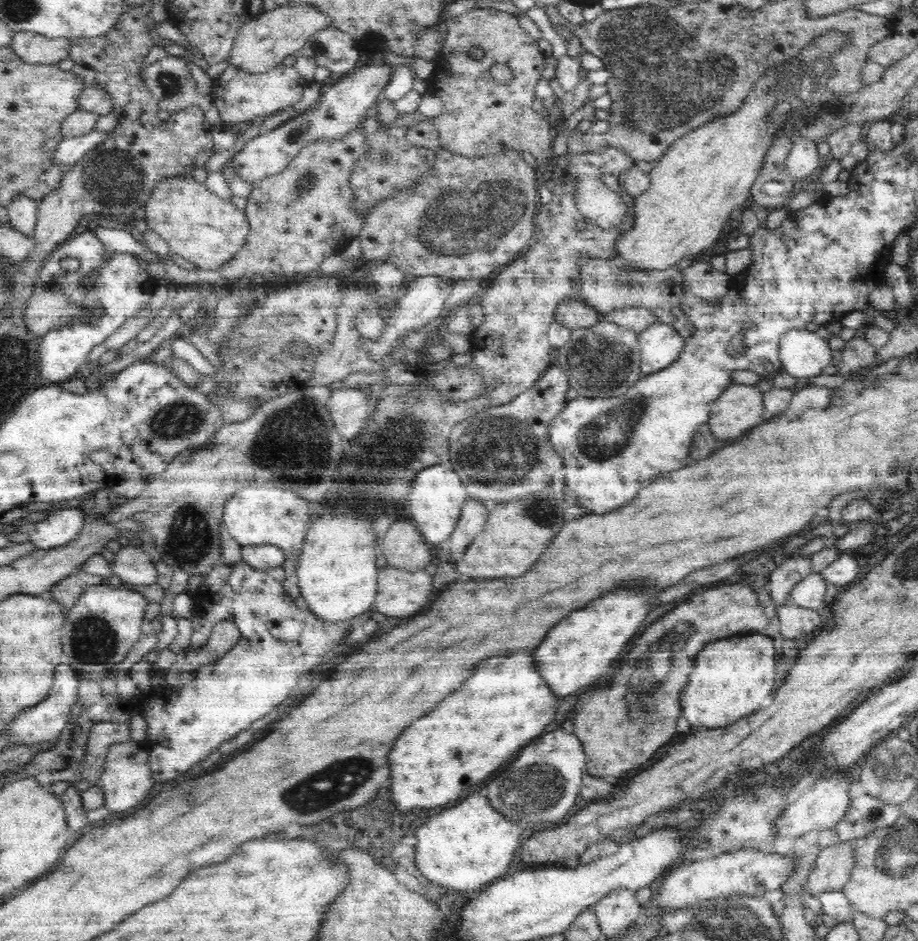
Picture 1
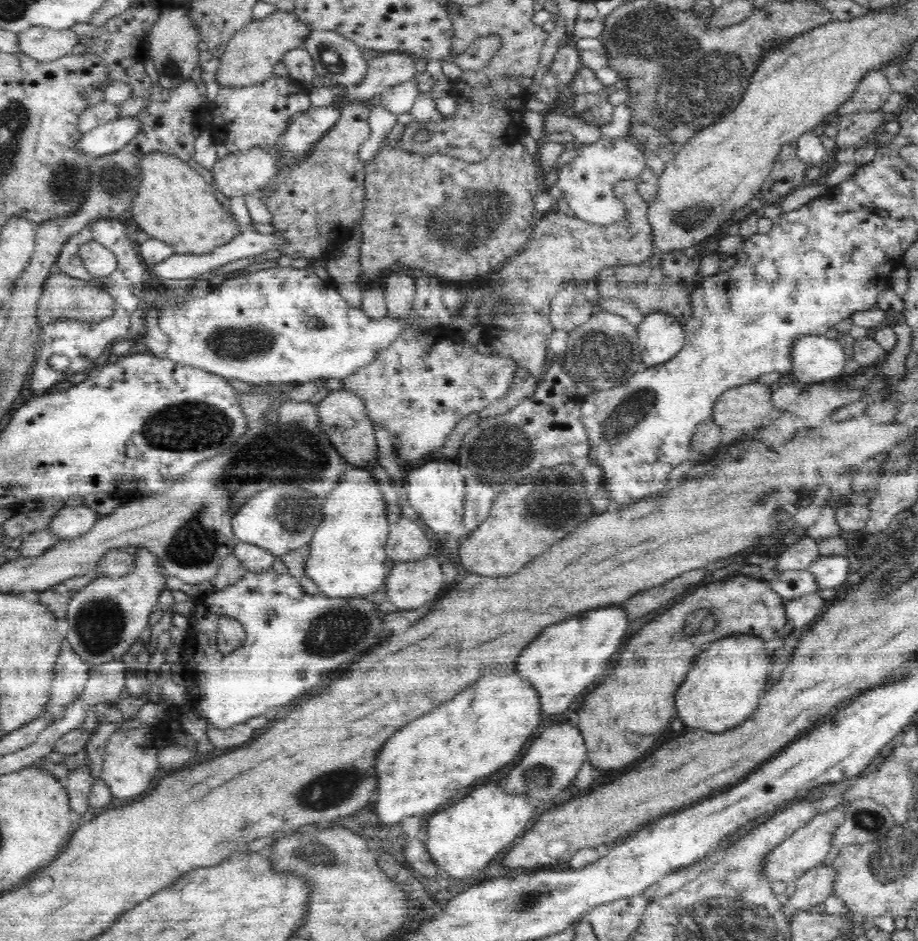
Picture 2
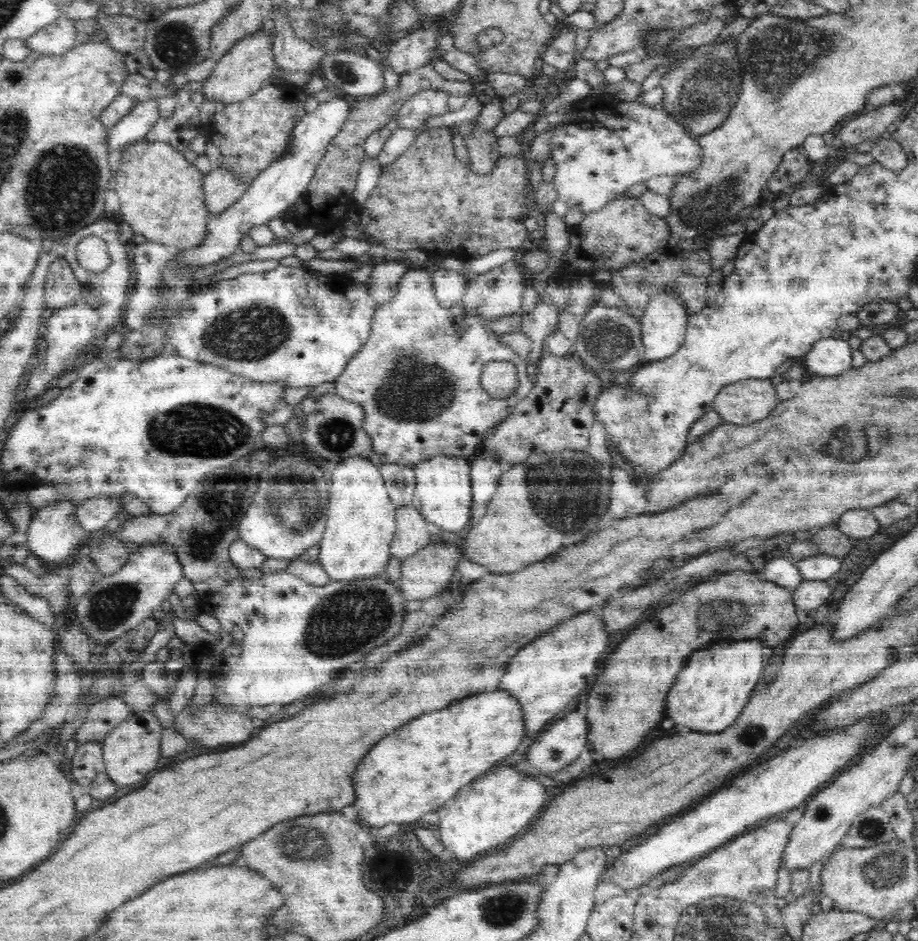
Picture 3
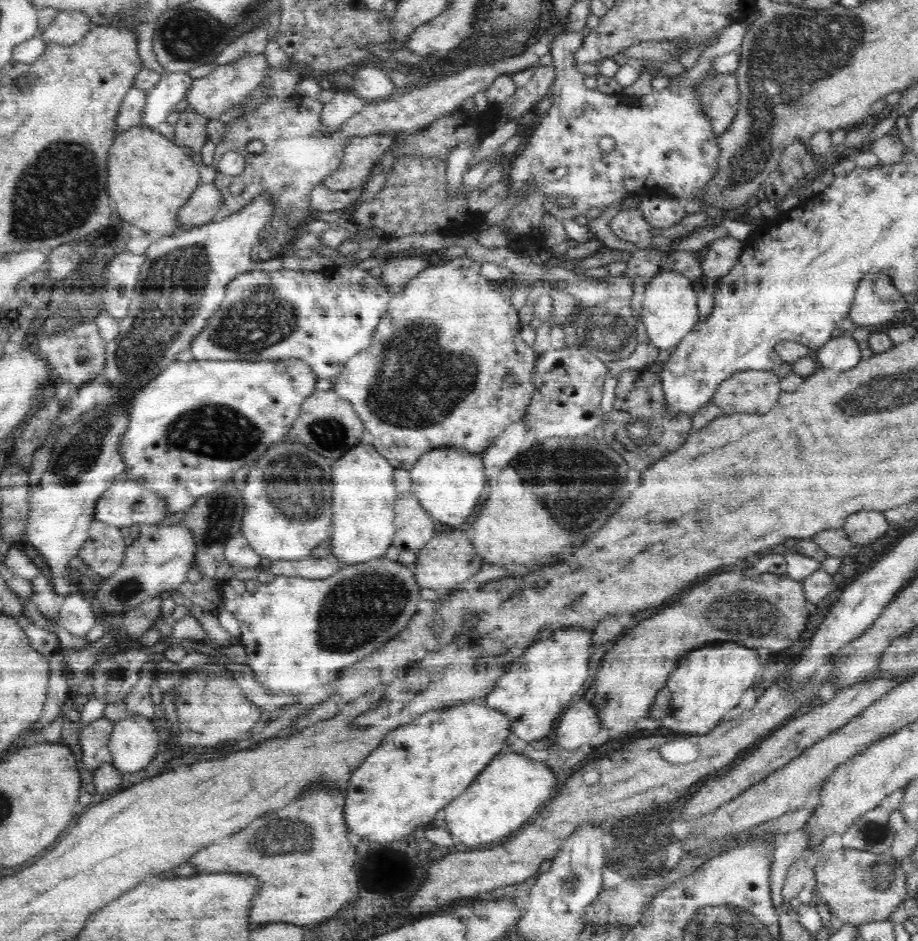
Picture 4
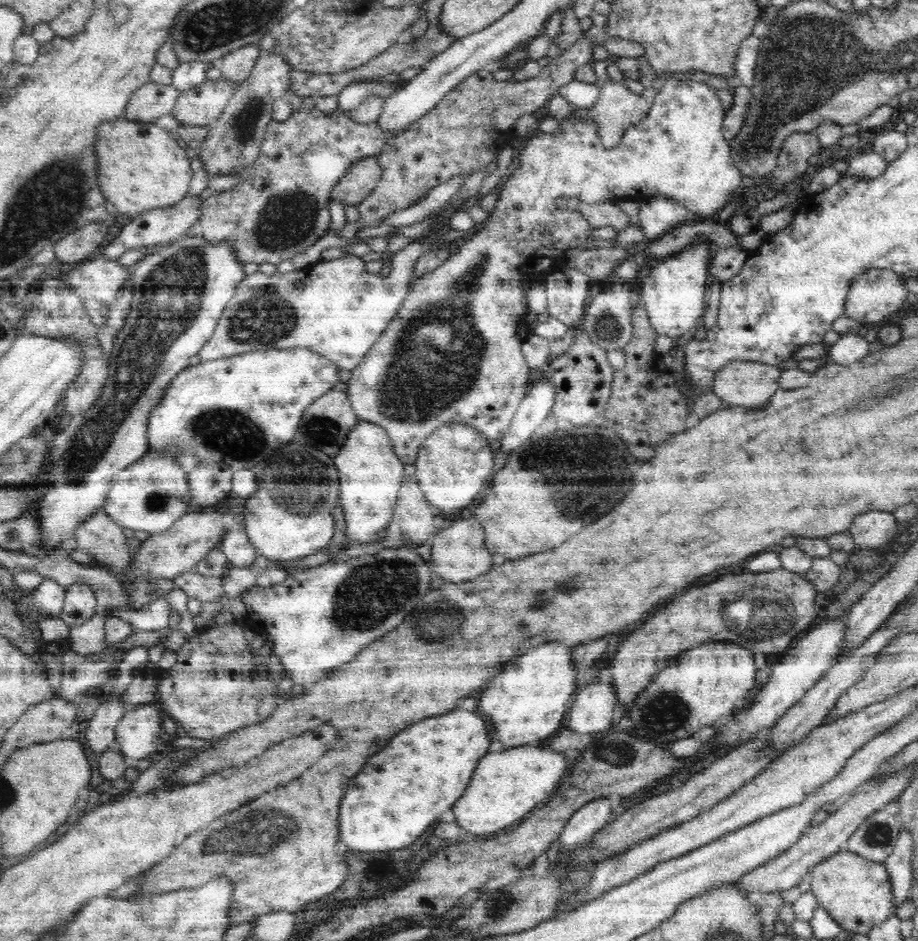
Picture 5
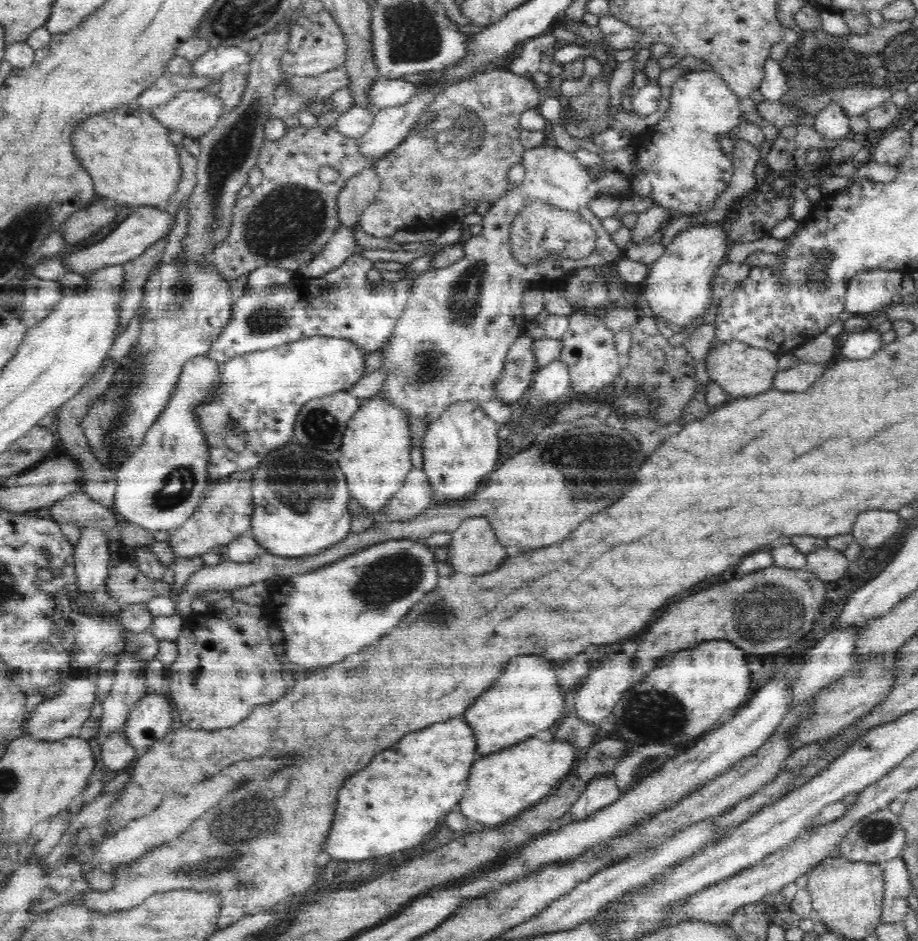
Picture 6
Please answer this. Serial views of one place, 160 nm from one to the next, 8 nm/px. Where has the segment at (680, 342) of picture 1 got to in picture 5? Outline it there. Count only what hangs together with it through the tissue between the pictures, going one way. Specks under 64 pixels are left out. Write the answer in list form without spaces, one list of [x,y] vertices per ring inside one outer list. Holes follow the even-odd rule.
[[[709,241],[689,243],[679,247],[678,251],[657,261],[648,276],[640,285],[642,295],[640,304],[647,311],[650,324],[658,335],[681,337],[686,332],[693,332],[702,323],[705,314],[707,276],[710,257],[715,247]]]

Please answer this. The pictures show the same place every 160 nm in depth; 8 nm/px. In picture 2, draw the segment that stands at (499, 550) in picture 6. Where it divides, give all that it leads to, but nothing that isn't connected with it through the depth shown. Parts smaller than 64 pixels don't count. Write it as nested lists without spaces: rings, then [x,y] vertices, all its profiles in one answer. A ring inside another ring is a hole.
[[[435,556],[395,563],[385,578],[385,598],[398,610],[412,610],[434,600],[444,584],[444,573]]]

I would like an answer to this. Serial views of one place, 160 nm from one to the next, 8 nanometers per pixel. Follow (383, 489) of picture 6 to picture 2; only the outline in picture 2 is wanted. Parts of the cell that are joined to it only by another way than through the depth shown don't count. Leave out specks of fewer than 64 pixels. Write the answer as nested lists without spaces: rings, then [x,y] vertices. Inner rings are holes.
[[[367,468],[351,469],[340,476],[334,490],[326,496],[322,520],[308,545],[310,554],[304,569],[305,575],[317,584],[320,595],[328,598],[358,598],[376,592],[384,584],[389,573],[384,562],[387,557],[386,544],[390,524],[386,516],[387,503],[378,485],[378,481],[370,475]]]

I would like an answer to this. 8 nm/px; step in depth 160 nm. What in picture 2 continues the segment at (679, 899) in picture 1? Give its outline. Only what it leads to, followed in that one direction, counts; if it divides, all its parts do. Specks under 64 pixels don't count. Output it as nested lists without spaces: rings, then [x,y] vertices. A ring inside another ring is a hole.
[[[839,805],[833,810],[826,810],[817,815],[808,825],[799,829],[792,837],[783,840],[778,846],[769,850],[765,856],[765,865],[762,867],[762,874],[770,881],[788,883],[797,879],[813,866],[823,863],[828,851],[831,850],[831,840],[836,834],[836,828],[844,822],[848,807]]]

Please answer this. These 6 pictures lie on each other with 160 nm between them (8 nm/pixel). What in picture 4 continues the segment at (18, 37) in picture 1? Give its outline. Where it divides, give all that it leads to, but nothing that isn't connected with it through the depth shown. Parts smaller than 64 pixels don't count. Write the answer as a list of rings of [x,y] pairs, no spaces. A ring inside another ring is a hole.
[[[81,10],[60,11],[54,20],[42,27],[39,36],[48,45],[60,44],[70,46],[93,27],[92,22]]]

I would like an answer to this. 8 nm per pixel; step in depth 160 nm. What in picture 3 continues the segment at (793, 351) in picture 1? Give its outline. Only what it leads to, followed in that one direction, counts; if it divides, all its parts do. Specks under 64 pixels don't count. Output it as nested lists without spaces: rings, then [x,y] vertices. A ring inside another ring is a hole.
[[[846,335],[820,339],[803,358],[807,377],[838,375],[852,369],[852,350]]]

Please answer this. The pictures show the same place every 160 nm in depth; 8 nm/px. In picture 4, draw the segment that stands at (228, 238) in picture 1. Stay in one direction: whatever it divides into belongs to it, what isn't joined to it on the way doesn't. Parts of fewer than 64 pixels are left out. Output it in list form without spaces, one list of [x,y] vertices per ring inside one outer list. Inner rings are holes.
[[[137,125],[116,132],[114,142],[109,148],[107,167],[107,193],[113,202],[117,218],[137,226],[140,228],[140,233],[147,233],[151,237],[172,236],[182,231],[176,214],[188,202],[200,179],[196,163],[191,156],[184,153],[181,146],[162,135],[159,130]]]

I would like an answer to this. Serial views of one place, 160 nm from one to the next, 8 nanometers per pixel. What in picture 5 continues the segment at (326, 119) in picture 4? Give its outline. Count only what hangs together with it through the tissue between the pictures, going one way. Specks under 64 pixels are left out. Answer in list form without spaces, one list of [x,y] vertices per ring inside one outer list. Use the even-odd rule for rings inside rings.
[[[361,81],[350,83],[337,94],[339,104],[338,112],[346,113],[354,110],[358,105],[362,105],[371,94],[378,93],[378,95],[382,95],[384,100],[386,100],[393,92],[394,89],[392,89],[390,82],[383,84],[364,83]]]

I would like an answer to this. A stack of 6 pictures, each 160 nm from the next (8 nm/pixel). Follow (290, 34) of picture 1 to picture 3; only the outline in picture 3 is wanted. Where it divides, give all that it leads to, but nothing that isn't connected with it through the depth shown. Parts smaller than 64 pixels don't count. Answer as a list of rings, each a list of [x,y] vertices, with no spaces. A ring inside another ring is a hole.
[[[256,31],[254,34],[243,36],[227,53],[217,60],[212,75],[203,82],[201,92],[209,103],[223,104],[240,102],[254,94],[266,84],[266,80],[273,76],[277,68],[272,50],[272,34],[265,31]]]

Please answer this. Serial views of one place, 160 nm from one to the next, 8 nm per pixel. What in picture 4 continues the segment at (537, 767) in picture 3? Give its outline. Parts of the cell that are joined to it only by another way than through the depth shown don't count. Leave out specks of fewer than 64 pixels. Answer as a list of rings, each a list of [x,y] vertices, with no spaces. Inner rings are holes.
[[[575,699],[564,712],[556,728],[556,747],[574,750],[584,744],[588,745],[592,736],[596,736],[600,728],[597,712],[594,712],[594,708],[590,708],[590,700]]]

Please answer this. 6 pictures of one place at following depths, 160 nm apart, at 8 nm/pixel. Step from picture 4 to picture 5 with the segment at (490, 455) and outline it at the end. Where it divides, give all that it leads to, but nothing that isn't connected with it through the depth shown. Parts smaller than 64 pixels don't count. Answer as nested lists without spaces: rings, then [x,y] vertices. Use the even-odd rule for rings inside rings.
[[[545,378],[534,379],[522,403],[519,405],[510,428],[497,442],[502,454],[510,454],[528,441],[534,430],[548,418],[556,400],[555,388]]]

